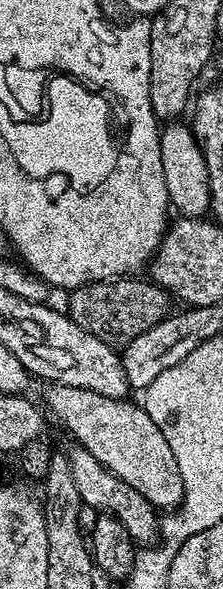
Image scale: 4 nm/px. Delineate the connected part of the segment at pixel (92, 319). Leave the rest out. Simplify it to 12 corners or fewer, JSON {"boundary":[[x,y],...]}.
{"boundary":[[140,277],[68,291],[69,318],[123,348],[170,313]]}

